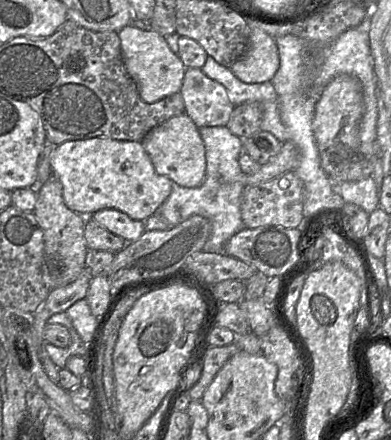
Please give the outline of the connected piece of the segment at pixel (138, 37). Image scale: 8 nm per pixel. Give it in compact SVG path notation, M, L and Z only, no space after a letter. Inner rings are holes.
M132 25L124 26L118 31L118 36L125 69L144 102L154 103L180 91L187 68L178 55L171 51L164 36L154 30L141 30Z

